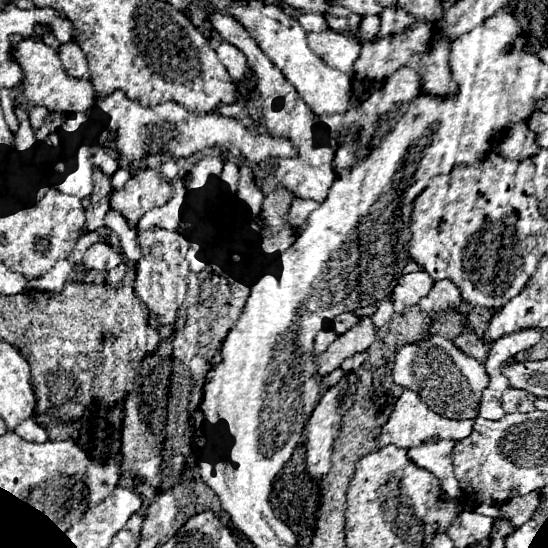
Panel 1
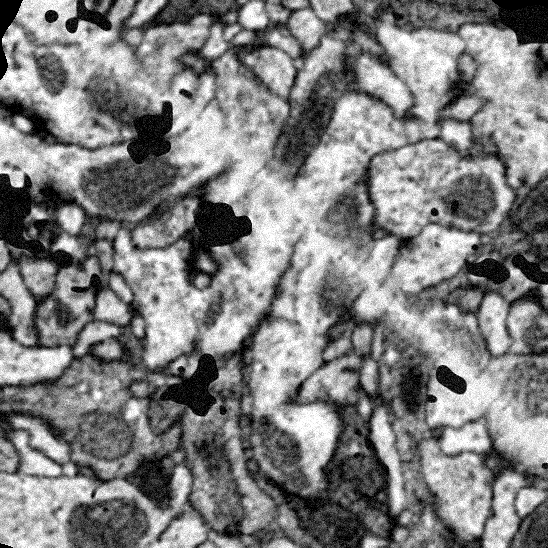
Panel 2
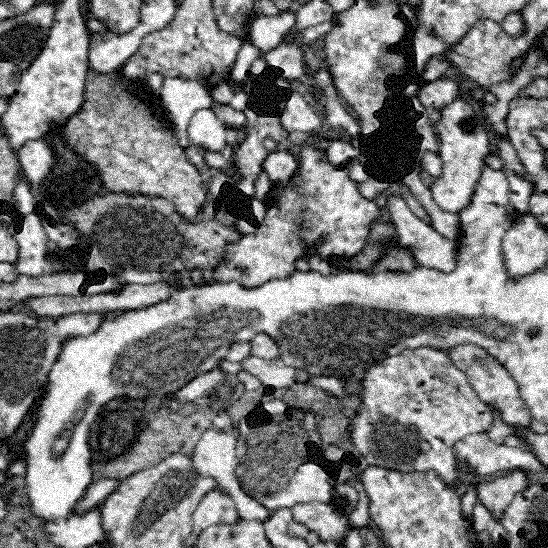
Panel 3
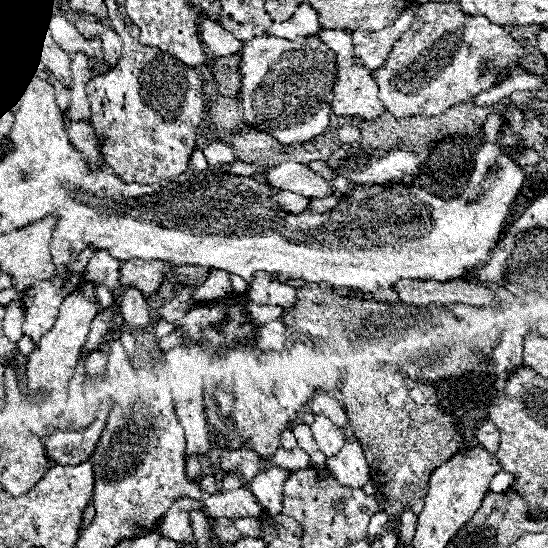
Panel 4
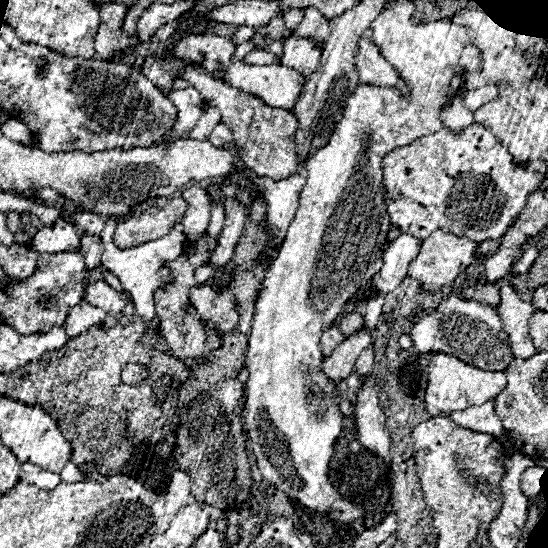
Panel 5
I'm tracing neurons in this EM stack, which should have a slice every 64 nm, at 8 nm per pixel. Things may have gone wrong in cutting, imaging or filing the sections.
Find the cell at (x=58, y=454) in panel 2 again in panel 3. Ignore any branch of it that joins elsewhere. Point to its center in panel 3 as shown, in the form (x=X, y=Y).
(x=50, y=92)

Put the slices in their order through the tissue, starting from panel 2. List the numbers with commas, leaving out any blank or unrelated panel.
2, 5, 1, 4, 3

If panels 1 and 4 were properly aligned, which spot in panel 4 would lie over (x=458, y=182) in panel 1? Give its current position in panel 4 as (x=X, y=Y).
(x=125, y=153)

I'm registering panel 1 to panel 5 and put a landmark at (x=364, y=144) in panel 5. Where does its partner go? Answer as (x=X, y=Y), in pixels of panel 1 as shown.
(x=399, y=178)

